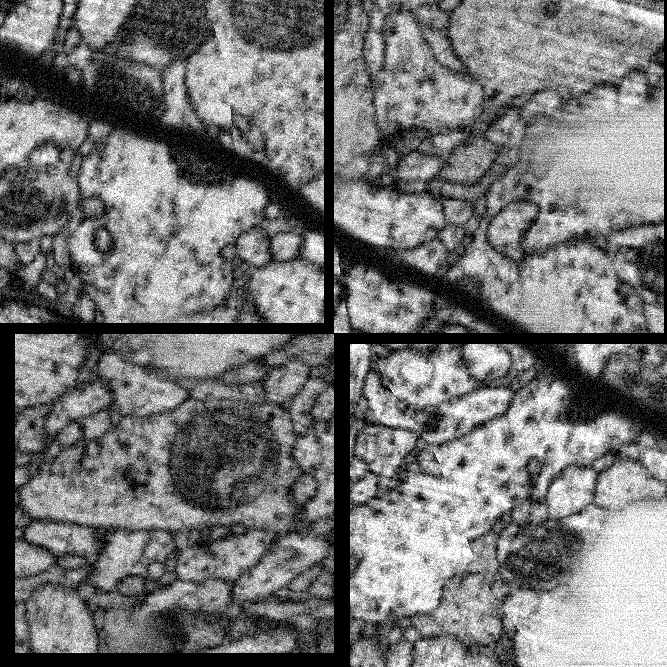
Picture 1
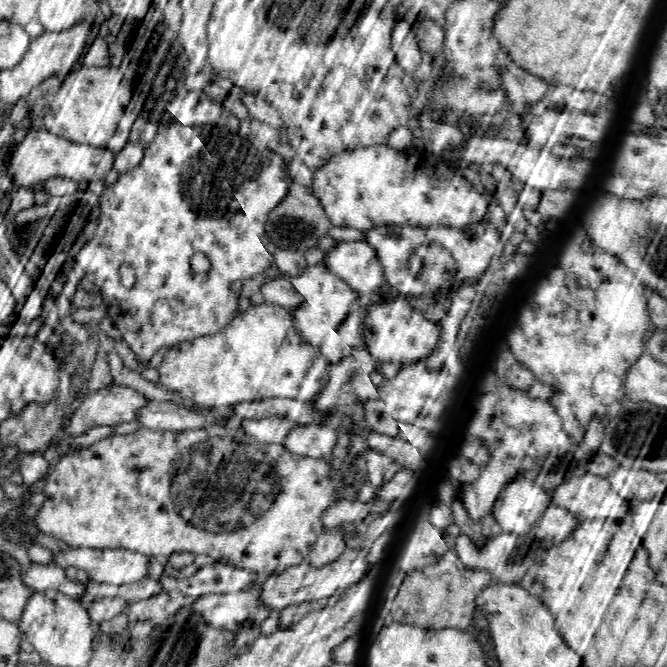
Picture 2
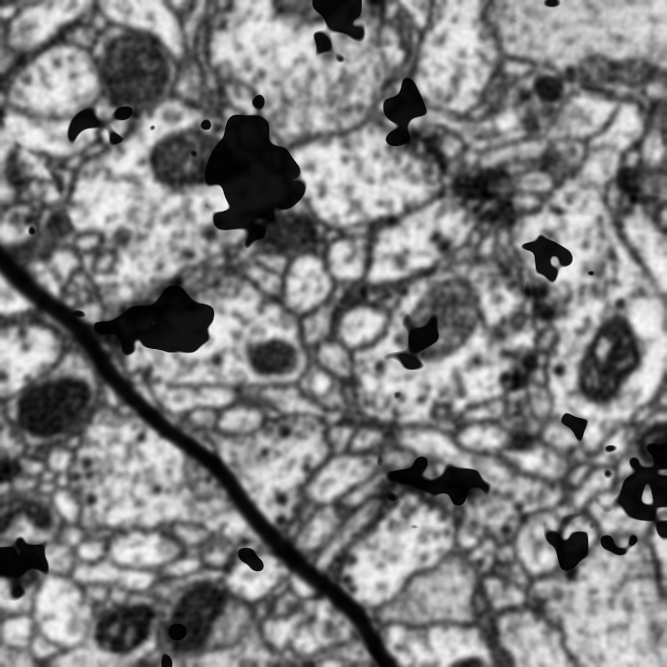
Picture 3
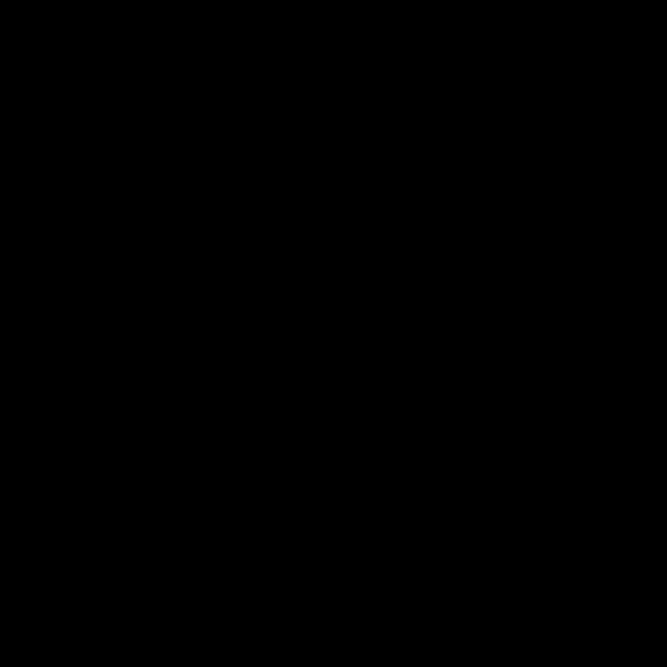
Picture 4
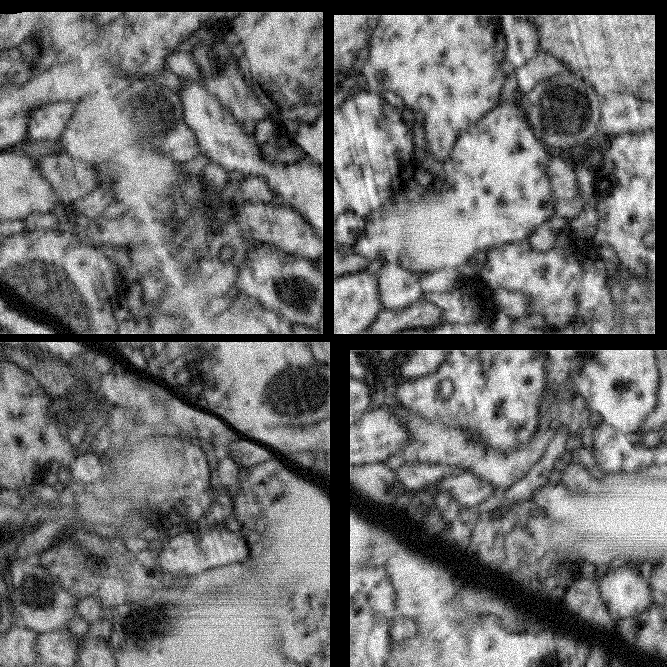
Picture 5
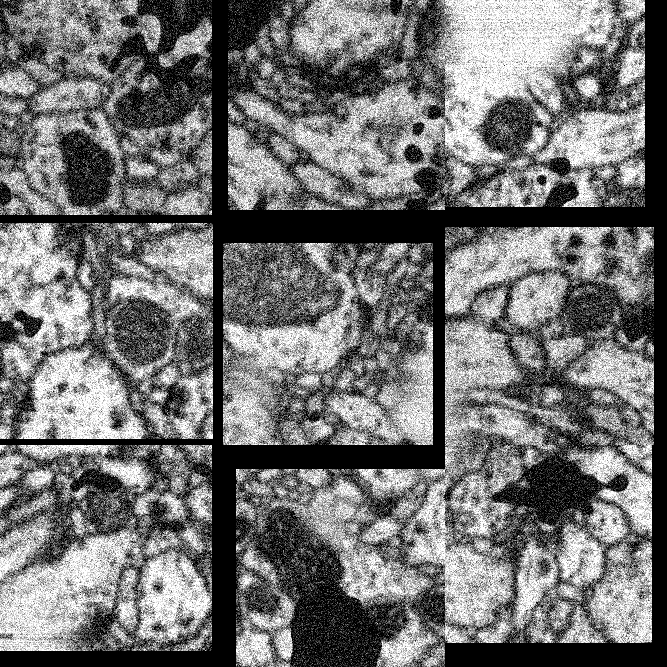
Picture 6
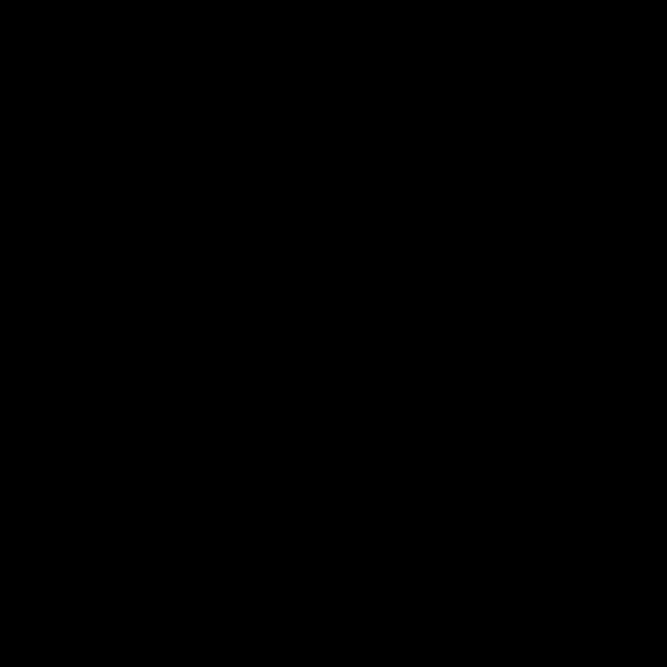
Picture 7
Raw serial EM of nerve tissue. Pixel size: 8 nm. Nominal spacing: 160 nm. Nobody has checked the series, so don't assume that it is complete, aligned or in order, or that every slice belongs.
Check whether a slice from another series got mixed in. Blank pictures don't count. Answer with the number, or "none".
none

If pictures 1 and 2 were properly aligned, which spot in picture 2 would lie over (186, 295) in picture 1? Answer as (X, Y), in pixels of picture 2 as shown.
(200, 324)

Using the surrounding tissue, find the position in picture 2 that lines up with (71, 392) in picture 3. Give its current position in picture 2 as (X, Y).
(61, 406)

